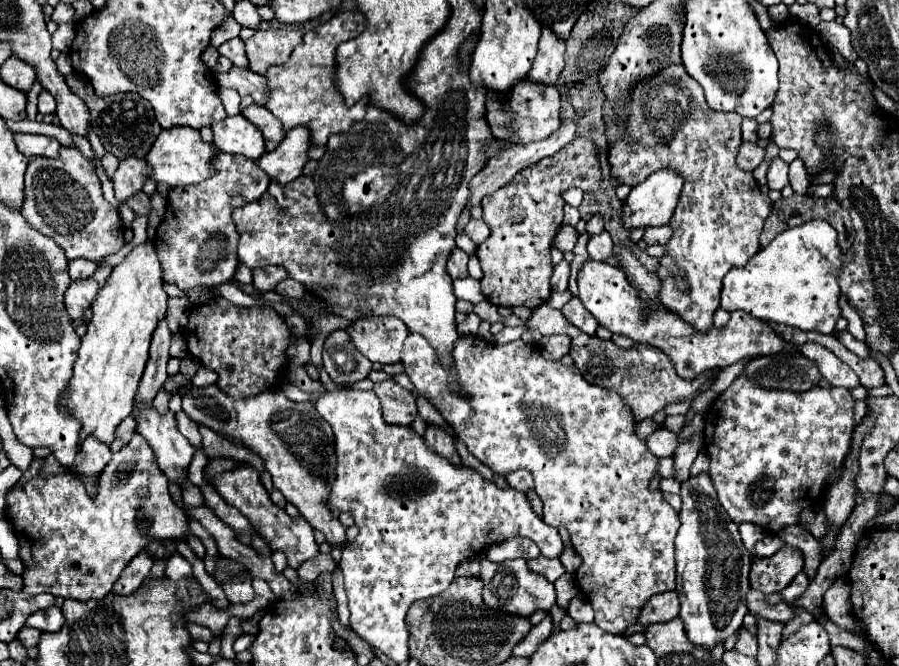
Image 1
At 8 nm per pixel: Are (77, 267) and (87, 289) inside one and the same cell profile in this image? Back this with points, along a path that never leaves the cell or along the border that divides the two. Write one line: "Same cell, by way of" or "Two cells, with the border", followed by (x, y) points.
Two cells, with the border (72, 280), (76, 281), (88, 279), (89, 277), (92, 277), (95, 274), (95, 271), (97, 271), (98, 267)

